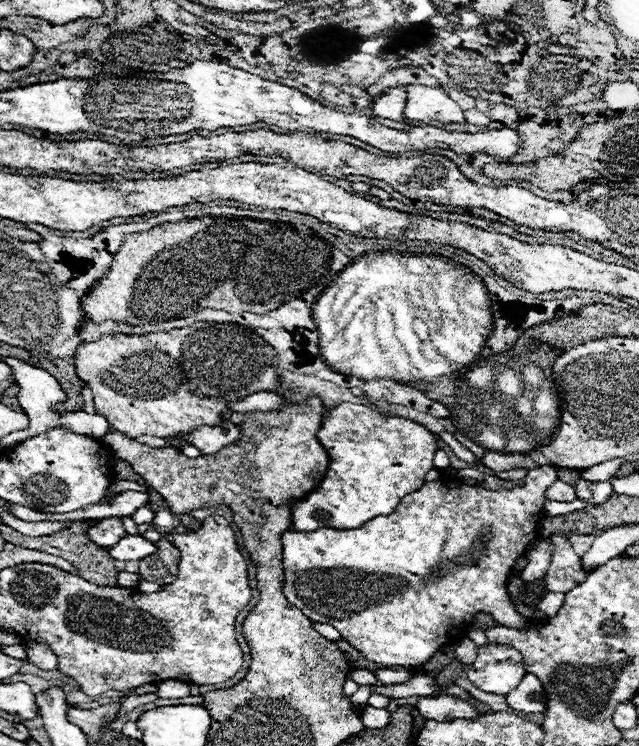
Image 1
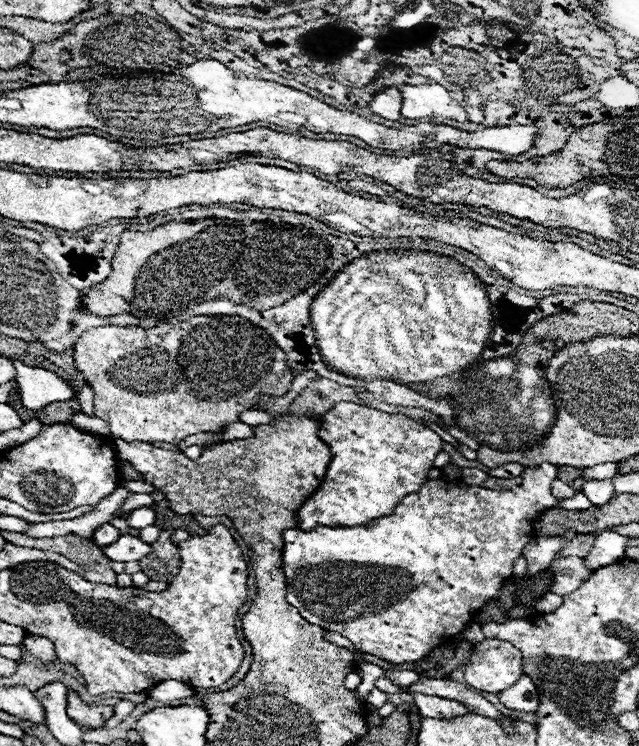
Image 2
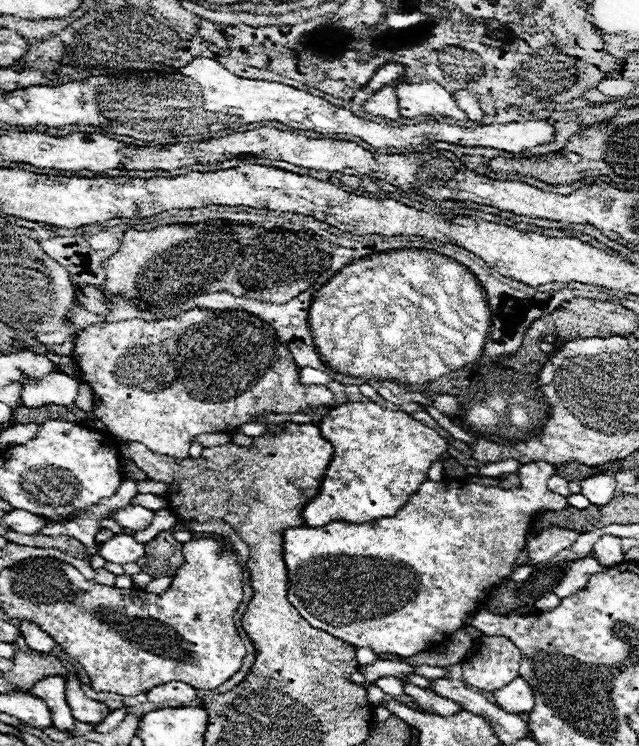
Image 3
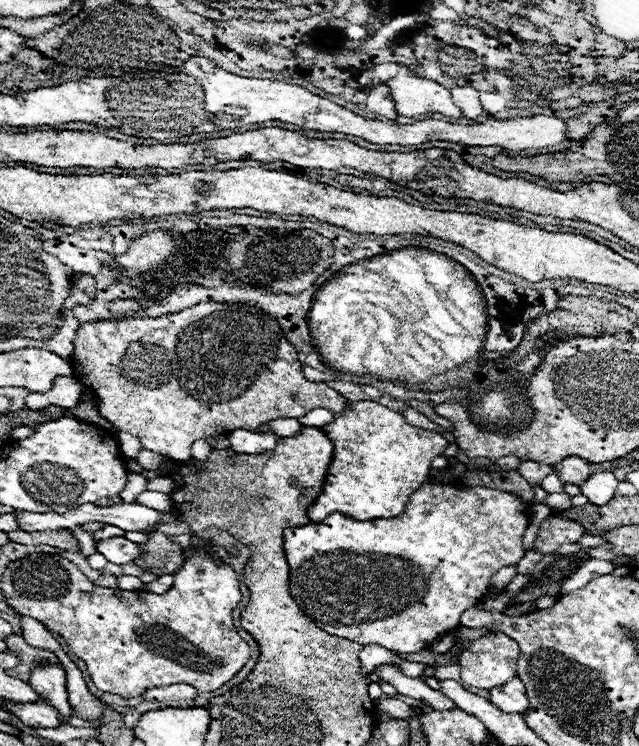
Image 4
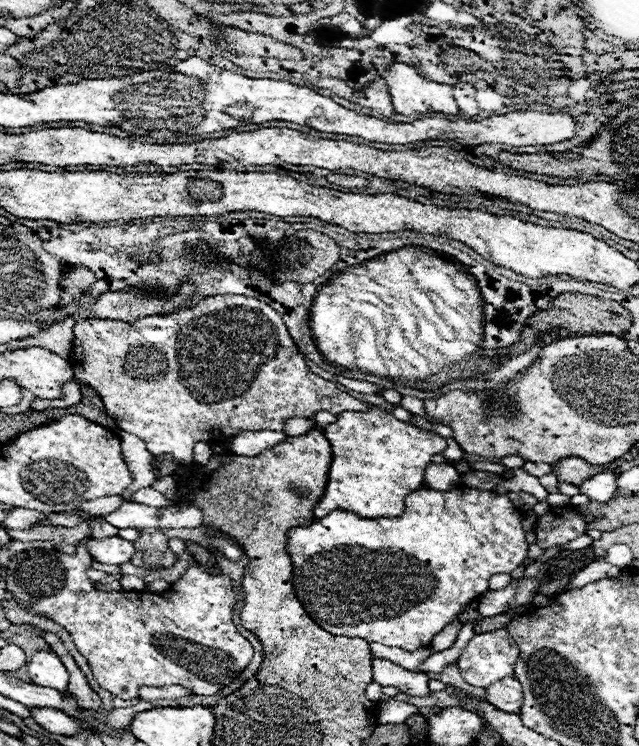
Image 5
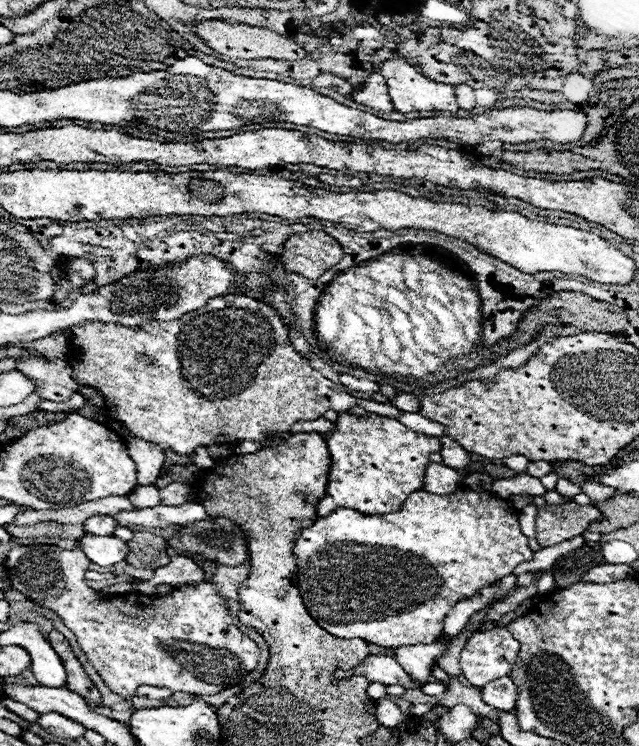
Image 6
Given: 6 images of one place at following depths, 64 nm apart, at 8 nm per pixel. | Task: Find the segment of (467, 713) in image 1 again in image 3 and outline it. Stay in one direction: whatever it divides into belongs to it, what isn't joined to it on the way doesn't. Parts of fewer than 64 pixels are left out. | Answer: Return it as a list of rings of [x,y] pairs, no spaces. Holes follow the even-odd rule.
[[[402,680],[402,690],[404,694],[412,696],[418,706],[430,714],[442,714],[442,716],[450,716],[450,714],[456,714],[458,710],[462,710],[456,702],[444,698],[444,696],[438,696],[436,692],[428,690],[428,688],[420,688],[416,684],[410,684],[406,680]]]

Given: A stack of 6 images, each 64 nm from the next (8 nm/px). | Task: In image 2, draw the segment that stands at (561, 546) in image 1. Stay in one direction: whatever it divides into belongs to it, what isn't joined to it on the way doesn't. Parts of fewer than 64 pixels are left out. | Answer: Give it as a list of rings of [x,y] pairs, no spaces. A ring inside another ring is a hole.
[[[568,556],[562,560],[552,562],[552,572],[554,572],[554,584],[552,592],[564,596],[574,592],[576,588],[582,586],[582,582],[588,580],[592,570],[584,564],[584,558],[578,556]]]

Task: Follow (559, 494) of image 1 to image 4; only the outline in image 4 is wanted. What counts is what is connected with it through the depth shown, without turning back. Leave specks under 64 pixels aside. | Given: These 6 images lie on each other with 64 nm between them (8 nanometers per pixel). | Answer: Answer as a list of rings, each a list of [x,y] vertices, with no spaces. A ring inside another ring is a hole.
[[[548,474],[542,482],[542,488],[546,490],[546,492],[564,492],[564,488],[562,488],[562,480],[556,476],[556,474]]]

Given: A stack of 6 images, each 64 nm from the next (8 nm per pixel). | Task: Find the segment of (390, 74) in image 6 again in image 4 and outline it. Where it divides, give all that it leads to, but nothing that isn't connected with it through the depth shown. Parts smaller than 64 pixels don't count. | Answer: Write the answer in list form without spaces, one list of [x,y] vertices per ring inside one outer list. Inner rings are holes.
[[[400,66],[398,74],[386,80],[386,86],[390,86],[396,112],[400,116],[438,112],[452,118],[462,118],[460,108],[450,98],[450,90],[438,82],[416,76],[408,66]]]

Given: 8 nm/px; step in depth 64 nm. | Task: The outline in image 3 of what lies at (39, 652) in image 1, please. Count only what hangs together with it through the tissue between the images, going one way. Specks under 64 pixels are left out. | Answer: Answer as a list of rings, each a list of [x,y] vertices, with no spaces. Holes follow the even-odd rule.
[[[24,620],[20,624],[20,630],[22,630],[22,636],[24,636],[28,648],[43,653],[50,653],[54,650],[56,645],[54,638],[48,636],[38,624],[34,624],[30,620]]]

